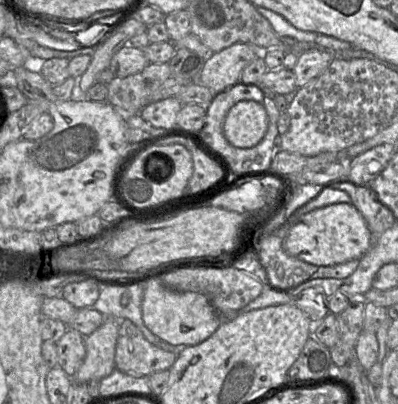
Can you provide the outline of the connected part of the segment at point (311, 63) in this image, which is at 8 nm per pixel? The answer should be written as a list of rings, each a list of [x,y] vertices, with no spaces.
[[[313,48],[298,55],[293,68],[297,88],[301,88],[320,75],[334,59],[334,53],[325,48]]]

